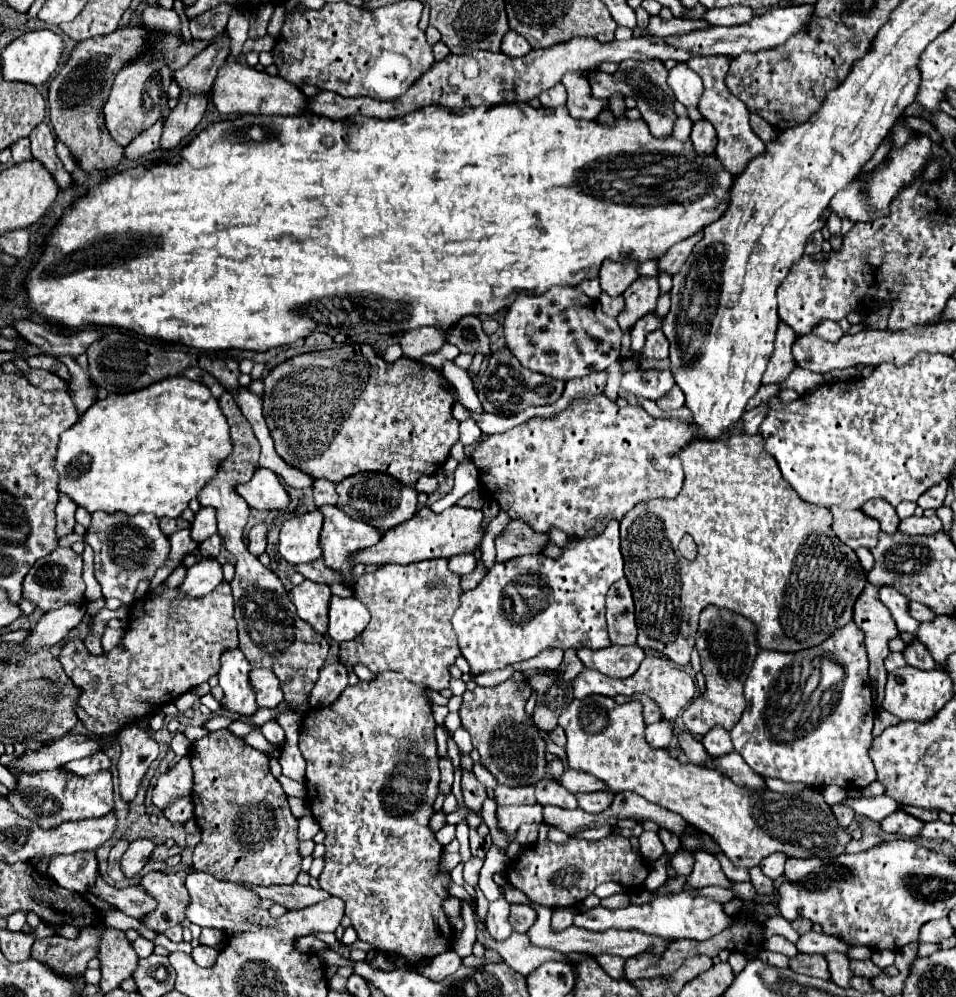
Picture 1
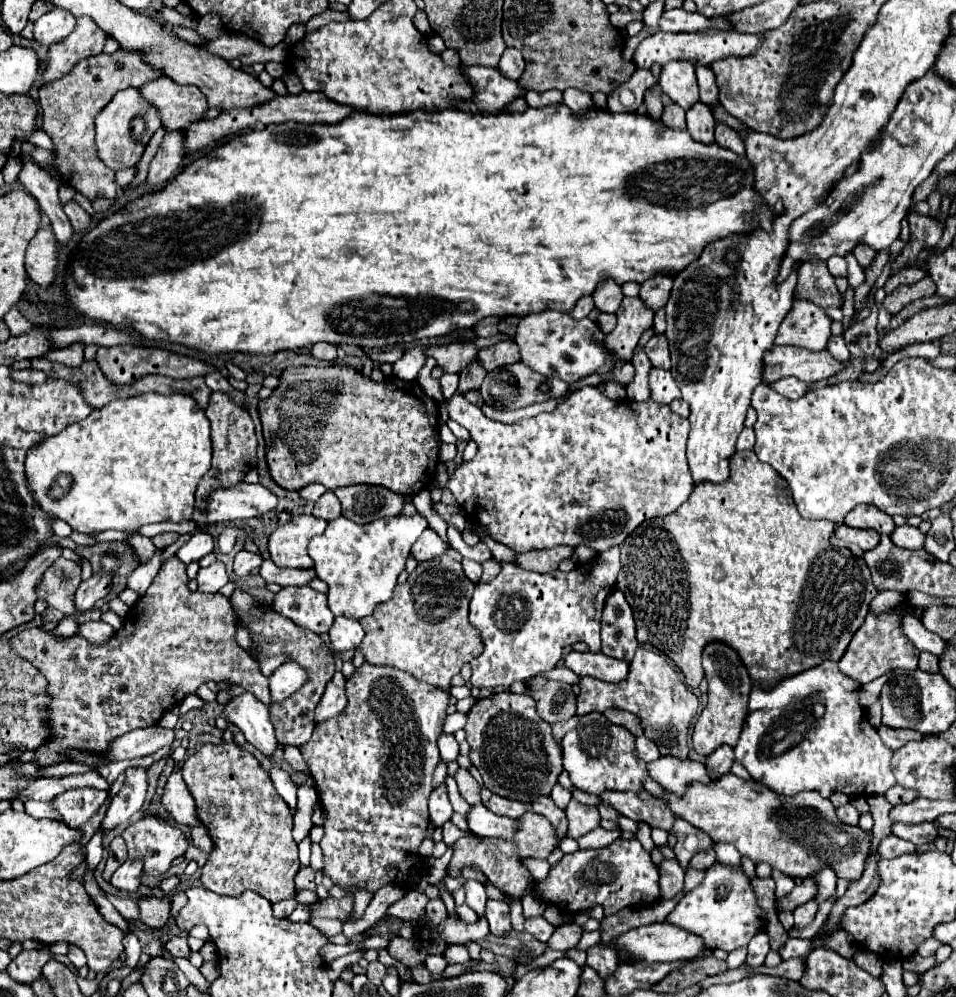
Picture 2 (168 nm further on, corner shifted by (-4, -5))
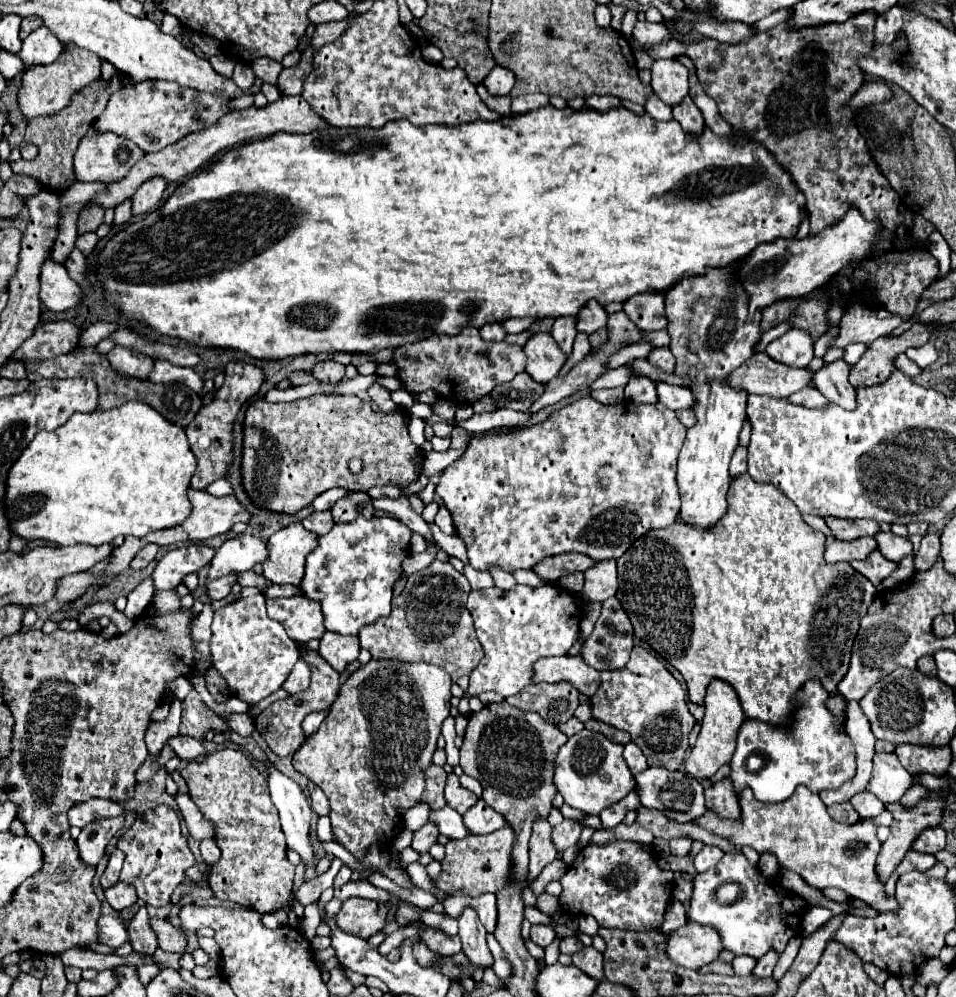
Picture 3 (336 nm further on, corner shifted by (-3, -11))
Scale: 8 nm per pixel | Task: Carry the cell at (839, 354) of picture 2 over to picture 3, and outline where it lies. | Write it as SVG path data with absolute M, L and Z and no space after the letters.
M838 359L830 365L824 365L814 375L814 383L818 391L822 391L822 395L830 399L834 405L852 411L856 409L856 389L848 383L848 373L850 367L842 359Z

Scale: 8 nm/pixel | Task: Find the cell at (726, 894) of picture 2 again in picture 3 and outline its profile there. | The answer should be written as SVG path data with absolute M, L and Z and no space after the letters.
M740 851L726 853L716 867L698 873L694 881L688 919L702 925L714 925L720 931L724 949L734 951L734 955L760 959L770 949L782 953L786 943L798 935L800 921L810 911L810 905L800 909L794 903L796 893L786 891L778 877L764 877Z

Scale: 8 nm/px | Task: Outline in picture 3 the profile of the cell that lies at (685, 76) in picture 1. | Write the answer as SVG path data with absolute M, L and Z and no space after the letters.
M676 59L652 63L652 91L668 105L678 105L688 95L688 69Z

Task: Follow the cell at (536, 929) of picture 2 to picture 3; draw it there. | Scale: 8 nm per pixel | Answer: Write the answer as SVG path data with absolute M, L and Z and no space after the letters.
M532 925L530 939L540 947L548 947L556 939L556 931L552 929L552 925Z

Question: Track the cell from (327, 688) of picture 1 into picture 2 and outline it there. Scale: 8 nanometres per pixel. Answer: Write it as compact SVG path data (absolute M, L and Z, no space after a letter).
M337 671L333 675L333 679L329 681L321 701L317 703L317 709L315 709L315 719L317 721L323 721L323 719L329 719L337 713L343 711L347 703L347 695L345 695L345 677L341 671Z

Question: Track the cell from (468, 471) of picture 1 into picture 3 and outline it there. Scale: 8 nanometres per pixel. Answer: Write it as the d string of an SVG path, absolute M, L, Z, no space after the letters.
M374 515L372 519L354 519L344 525L334 525L330 533L318 539L318 547L306 557L306 573L300 581L302 595L308 599L316 599L322 607L324 627L338 635L358 635L364 625L376 623L376 619L390 615L392 587L402 575L400 563L408 555L412 531L404 527L398 519L390 515Z

